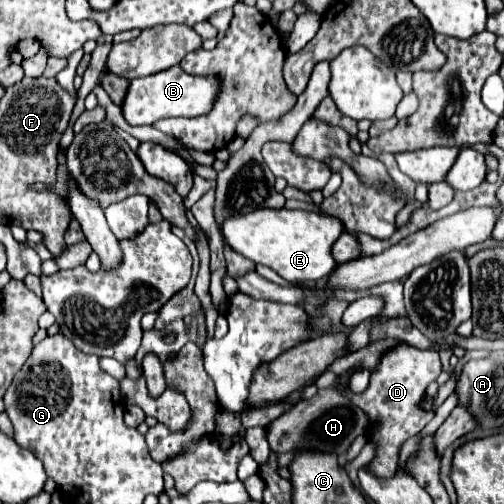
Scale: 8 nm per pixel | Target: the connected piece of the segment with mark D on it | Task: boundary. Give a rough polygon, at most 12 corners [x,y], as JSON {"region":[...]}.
{"region":[[384,353],[352,403],[378,425],[370,463],[392,477],[398,451],[434,417],[418,403],[442,373],[438,353]]}

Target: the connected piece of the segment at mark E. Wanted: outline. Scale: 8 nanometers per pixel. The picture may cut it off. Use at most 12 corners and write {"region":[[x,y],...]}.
{"region":[[256,209],[222,223],[230,249],[290,283],[318,281],[342,221]]}

